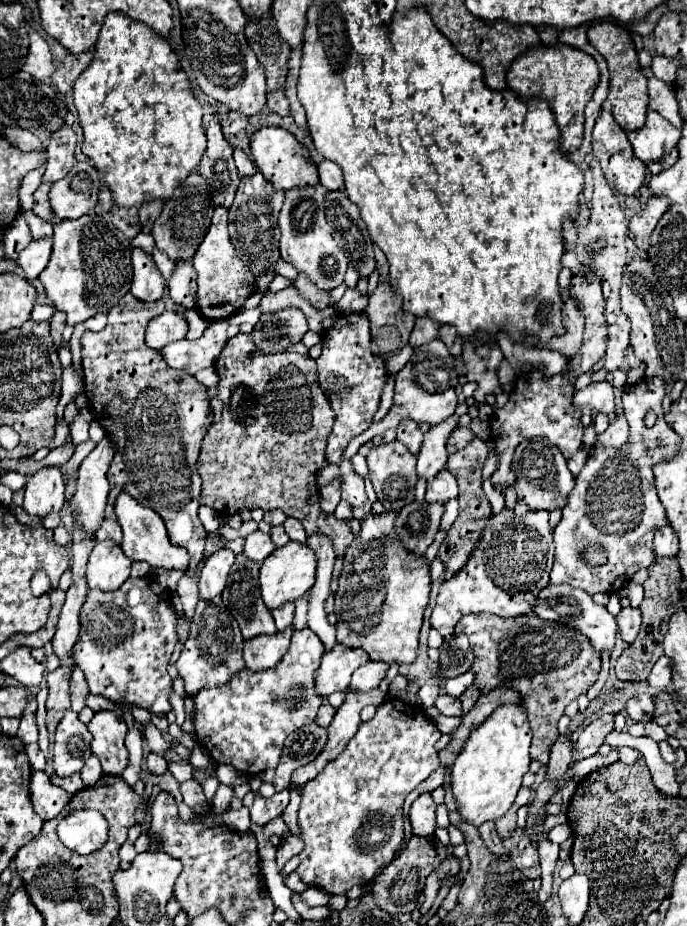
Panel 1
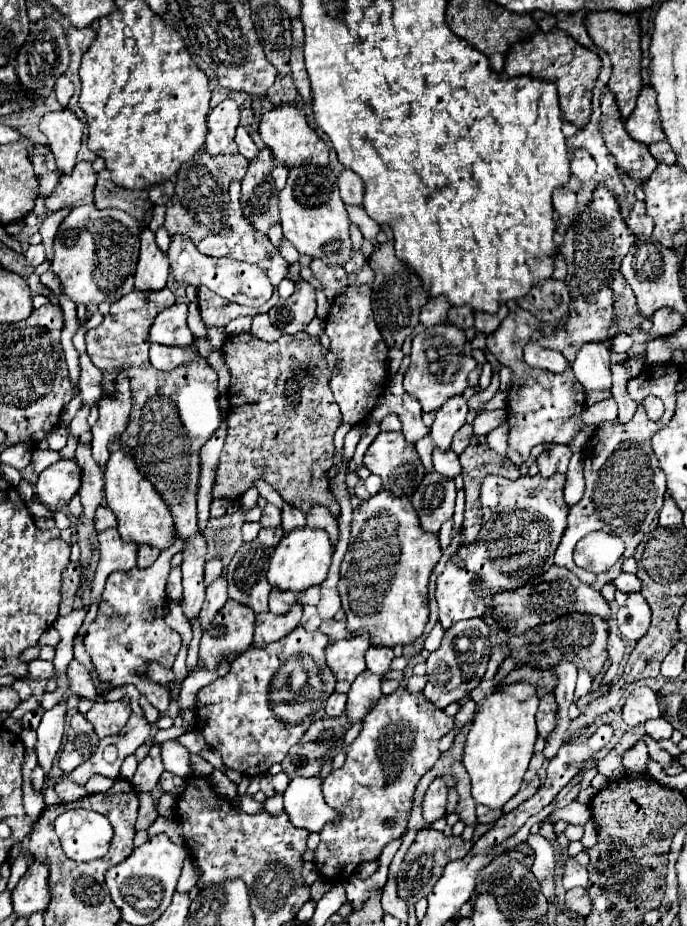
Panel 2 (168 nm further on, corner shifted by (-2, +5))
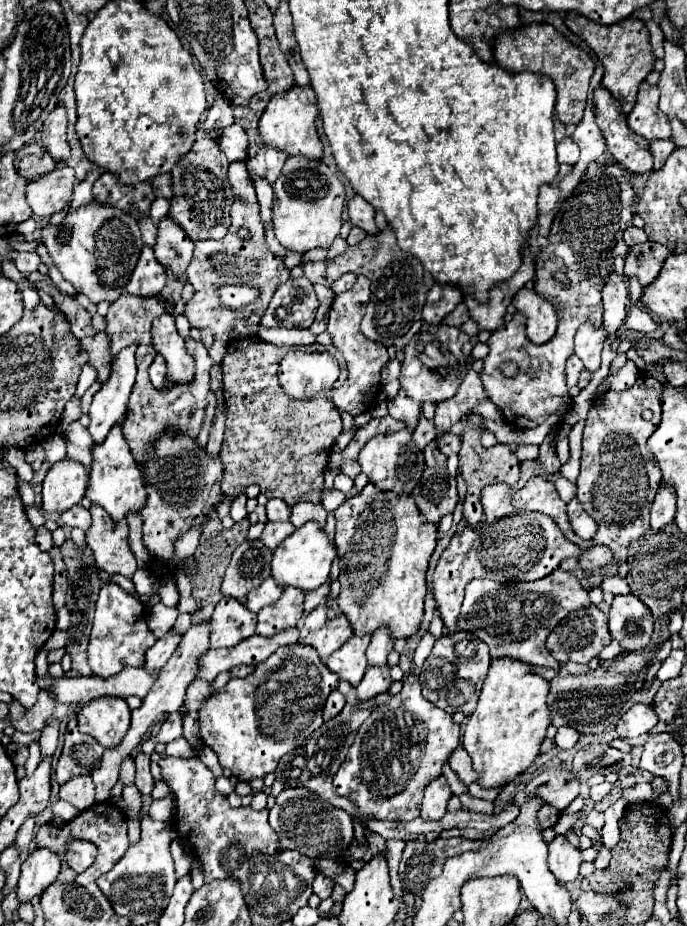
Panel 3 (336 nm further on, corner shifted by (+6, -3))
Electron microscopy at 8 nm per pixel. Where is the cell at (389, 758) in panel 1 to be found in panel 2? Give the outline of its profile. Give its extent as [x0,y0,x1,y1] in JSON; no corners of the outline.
[314,688,454,884]

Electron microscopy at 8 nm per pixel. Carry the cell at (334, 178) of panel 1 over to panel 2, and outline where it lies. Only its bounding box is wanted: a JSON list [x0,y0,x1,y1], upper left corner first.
[336,168,364,206]

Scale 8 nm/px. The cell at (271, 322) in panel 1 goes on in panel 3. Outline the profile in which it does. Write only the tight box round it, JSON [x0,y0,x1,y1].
[260,276,320,328]

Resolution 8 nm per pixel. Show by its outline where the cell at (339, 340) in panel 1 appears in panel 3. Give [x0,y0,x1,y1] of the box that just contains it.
[328,276,390,416]

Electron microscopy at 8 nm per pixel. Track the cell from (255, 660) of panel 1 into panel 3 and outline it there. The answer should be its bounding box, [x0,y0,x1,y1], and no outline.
[256,588,304,638]

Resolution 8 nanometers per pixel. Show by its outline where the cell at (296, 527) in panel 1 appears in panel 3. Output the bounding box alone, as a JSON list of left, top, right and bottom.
[266,500,290,522]

